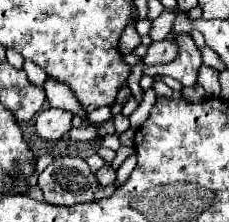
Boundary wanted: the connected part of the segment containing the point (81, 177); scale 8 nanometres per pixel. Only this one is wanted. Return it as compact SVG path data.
M61 156L39 174L39 188L45 202L55 206L73 206L93 202L97 180L79 156Z

